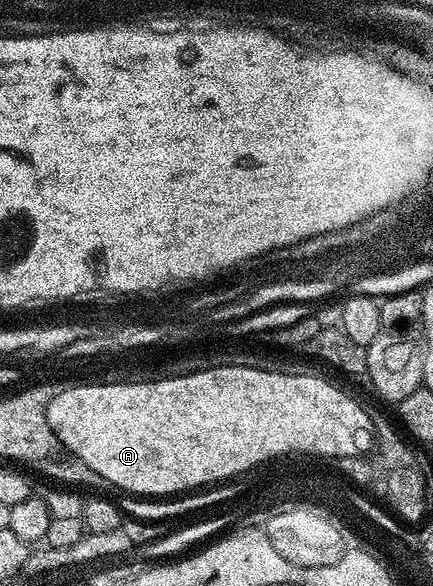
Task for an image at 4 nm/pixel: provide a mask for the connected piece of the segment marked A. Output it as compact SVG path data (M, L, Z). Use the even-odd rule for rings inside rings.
M225 366L198 368L196 378L180 378L177 382L157 382L157 386L104 386L103 388L82 388L69 390L69 394L61 394L57 402L51 403L49 418L51 425L57 426L57 434L73 446L73 455L93 468L99 476L105 478L110 487L118 486L121 492L138 496L177 496L182 492L193 492L210 484L221 484L226 480L236 479L236 474L265 462L268 458L277 458L280 454L318 454L321 458L357 458L365 456L374 449L375 436L365 420L365 414L344 394L336 390L329 382L316 378L313 372L303 375L282 374L275 369L270 374L253 374L253 370L229 370Z

